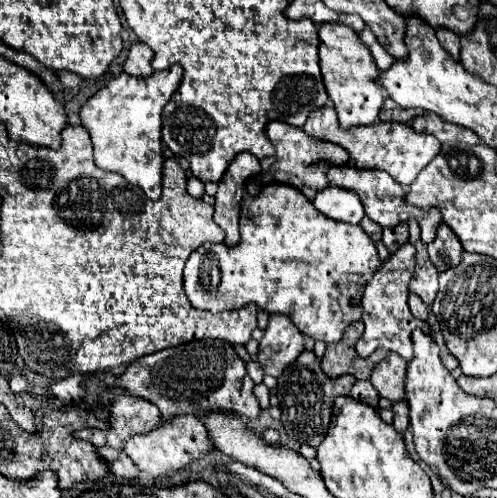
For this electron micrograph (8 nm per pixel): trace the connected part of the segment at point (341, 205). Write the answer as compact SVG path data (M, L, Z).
M328 186L324 188L316 198L314 206L328 218L340 220L340 222L350 222L350 224L360 224L364 216L364 208L360 204L360 198L356 192L338 188L338 186Z

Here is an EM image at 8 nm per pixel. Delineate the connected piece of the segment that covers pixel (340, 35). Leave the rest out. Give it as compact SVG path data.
M320 24L318 38L320 38L320 46L318 46L320 70L322 70L326 92L338 112L340 128L374 124L378 120L380 108L384 106L386 94L380 88L380 84L376 84L378 68L368 46L362 44L362 40L352 28L344 28L342 24Z

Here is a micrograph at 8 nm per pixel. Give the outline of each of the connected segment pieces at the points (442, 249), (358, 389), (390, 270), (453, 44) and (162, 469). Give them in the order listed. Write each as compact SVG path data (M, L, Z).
M444 222L438 226L434 242L428 244L428 254L438 272L444 272L460 262L462 244L460 240L456 240L456 234Z
M358 380L354 386L352 386L352 392L350 392L352 398L364 402L364 404L370 404L372 408L378 408L378 392L374 390L374 386L370 384L370 380Z
M406 242L404 246L398 248L398 252L390 254L386 262L382 262L380 270L374 272L372 280L364 288L364 298L362 298L362 322L364 322L364 334L356 342L356 352L360 358L370 356L376 348L386 348L392 352L398 352L402 358L410 360L412 358L412 340L410 334L414 328L422 328L424 332L428 330L428 324L424 320L418 320L412 316L408 308L408 282L414 272L414 246Z
M436 28L436 36L440 40L440 44L450 52L450 56L454 60L458 60L458 52L460 52L460 40L456 36L456 32L448 32L448 28Z
M176 416L172 422L164 420L152 432L128 436L126 444L124 444L124 452L130 456L130 460L142 472L152 474L154 478L160 478L160 476L166 476L166 474L172 474L172 472L184 468L186 464L194 462L202 454L210 452L212 448L214 446L208 440L208 432L206 432L204 424L200 422L200 418L196 418L196 416Z

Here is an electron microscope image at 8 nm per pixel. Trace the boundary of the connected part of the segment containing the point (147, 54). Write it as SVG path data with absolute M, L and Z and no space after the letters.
M136 42L128 52L128 58L124 62L124 72L130 76L150 76L154 72L150 60L152 60L152 50L146 44Z

